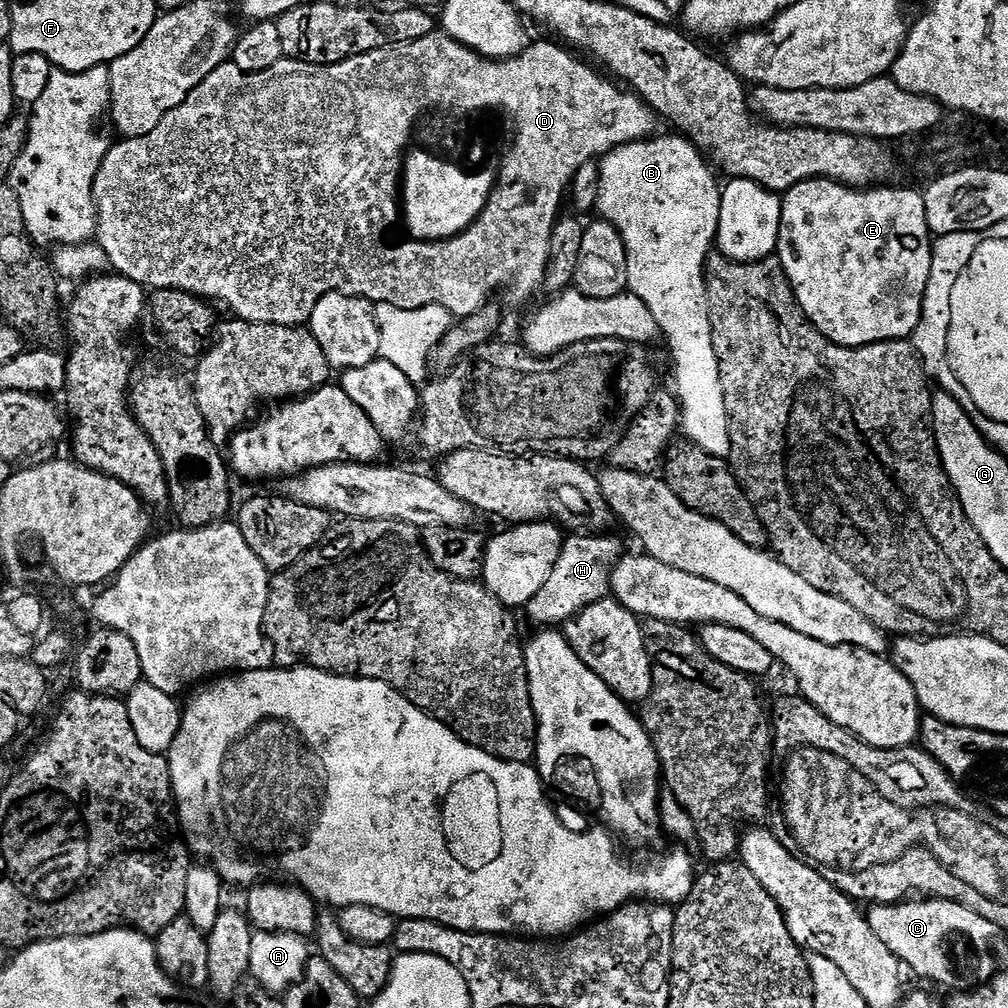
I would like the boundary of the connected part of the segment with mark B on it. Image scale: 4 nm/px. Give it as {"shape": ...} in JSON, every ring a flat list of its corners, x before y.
{"shape":[[661,134,653,135,647,140,635,140,632,144,624,144,620,148,616,148,613,152,609,152,607,156,603,157,599,161,600,165,600,185,598,186,598,202,595,206,595,211,598,213,599,219,605,220,607,224,613,224,618,231,622,234,622,242,626,246,626,258,628,259,628,287,627,291,633,296,637,296,642,302,646,302,646,306,650,310,650,314,654,314,656,319,657,329,668,339,668,344,672,347,672,354,676,358,676,388,675,391,678,393,678,399,680,402,680,410,682,413,682,428,686,433,688,431,687,439,691,443,696,444,702,450,706,450,712,456,719,456,721,458,731,457,732,454,732,443,730,442,730,430,728,429,728,415,726,414,726,402,722,398,722,382,720,381,720,371,718,370,718,358,714,354,714,342,712,341,712,327,710,326,710,318,708,317,708,295,706,294,706,282,704,281,704,265,708,263,708,258,710,255,710,249,708,249,708,244,710,248,710,220,708,224,708,168,710,169,710,164,707,159,702,155,699,148,692,143,691,140,685,138,680,134,672,134,676,136,660,136]]}

